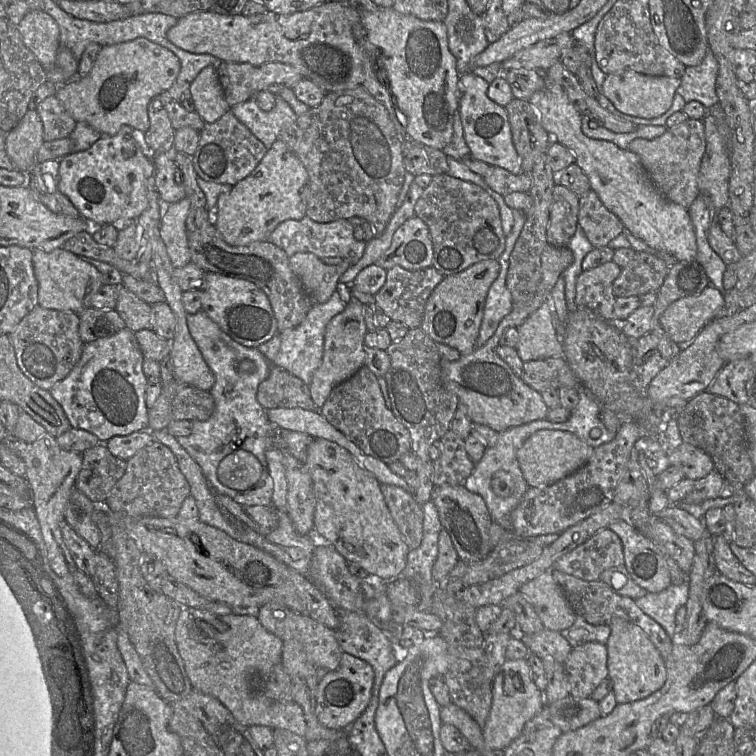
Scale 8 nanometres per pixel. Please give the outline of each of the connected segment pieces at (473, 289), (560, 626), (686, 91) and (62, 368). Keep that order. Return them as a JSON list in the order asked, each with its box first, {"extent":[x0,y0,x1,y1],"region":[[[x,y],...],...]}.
[{"extent":[420,259,499,355],"region":[[[488,259],[475,263],[457,274],[444,277],[426,302],[420,328],[436,343],[455,348],[461,355],[473,352],[476,348],[487,293],[499,272],[499,261]]]},{"extent":[519,571,577,632],"region":[[[550,571],[528,581],[519,591],[531,603],[545,629],[559,632],[574,624],[577,615]]]},{"extent":[676,49,719,110],"region":[[[709,49],[699,65],[686,67],[676,93],[681,95],[686,103],[698,101],[707,110],[710,109],[719,100],[716,94],[718,68],[718,62]]]},{"extent":[7,305,84,391],"region":[[[37,305],[7,335],[20,370],[31,382],[48,391],[68,376],[78,363],[84,347],[79,335],[79,324],[77,313],[45,309]]]}]

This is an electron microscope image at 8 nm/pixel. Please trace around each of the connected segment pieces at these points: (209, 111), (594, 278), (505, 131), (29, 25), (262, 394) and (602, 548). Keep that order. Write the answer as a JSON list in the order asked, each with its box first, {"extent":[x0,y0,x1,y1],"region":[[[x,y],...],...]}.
[{"extent":[190,65,229,123],"region":[[[215,65],[205,67],[190,84],[196,112],[205,123],[213,123],[229,109]]]},{"extent":[576,262,622,321],"region":[[[606,262],[590,270],[582,271],[576,281],[576,306],[585,306],[606,321],[614,321],[613,282],[622,268],[615,262]]]},{"extent":[459,72,523,174],"region":[[[467,72],[460,76],[459,114],[463,125],[464,138],[470,154],[477,160],[491,166],[498,166],[513,174],[523,172],[521,158],[514,146],[508,113],[505,107],[491,100],[487,91],[490,83]]]},{"extent":[17,10,60,69],"region":[[[42,10],[28,12],[17,25],[26,47],[45,69],[53,67],[59,48],[60,31],[55,19]]]},{"extent":[256,365,319,410],"region":[[[271,365],[267,378],[259,384],[256,398],[265,410],[276,408],[319,410],[311,398],[309,385],[275,365]]]},{"extent":[552,528,622,581],"region":[[[605,528],[557,559],[552,568],[585,581],[594,581],[599,580],[605,570],[622,565],[622,542],[615,532]]]}]

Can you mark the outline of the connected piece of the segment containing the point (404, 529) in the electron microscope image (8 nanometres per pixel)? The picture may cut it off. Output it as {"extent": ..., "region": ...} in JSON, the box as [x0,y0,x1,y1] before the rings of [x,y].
{"extent":[381,484,423,550],"region":[[[381,484],[381,492],[389,511],[410,550],[423,540],[423,510],[413,493],[401,487]]]}

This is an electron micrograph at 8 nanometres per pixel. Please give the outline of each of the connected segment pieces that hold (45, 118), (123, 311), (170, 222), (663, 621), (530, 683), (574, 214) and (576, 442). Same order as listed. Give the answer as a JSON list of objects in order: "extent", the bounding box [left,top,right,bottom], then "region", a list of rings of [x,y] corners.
[{"extent":[35,95,77,141],"region":[[[55,95],[45,98],[35,109],[43,123],[45,141],[66,138],[73,132],[77,122]]]},{"extent":[116,286,152,332],"region":[[[120,286],[116,311],[125,322],[126,328],[132,332],[143,329],[152,330],[152,305],[138,298],[133,292]]]},{"extent":[160,197,191,268],"region":[[[189,197],[170,204],[160,221],[160,237],[175,268],[191,262],[186,230],[186,219],[191,208]]]},{"extent":[636,575,689,638],"region":[[[687,575],[687,580],[684,581],[681,584],[671,584],[669,587],[666,589],[658,592],[658,593],[647,593],[645,596],[636,599],[636,604],[637,606],[649,617],[651,617],[653,620],[655,620],[657,623],[659,623],[663,629],[666,631],[666,633],[673,638],[676,634],[676,613],[677,610],[685,606],[687,601],[688,601],[688,596],[689,596],[689,582],[688,582],[688,575]]]},{"extent":[483,659,544,750],"region":[[[526,659],[506,660],[492,683],[492,704],[483,727],[485,745],[492,750],[504,750],[520,736],[525,724],[544,707],[543,691],[535,684]]]},{"extent":[547,184,579,246],"region":[[[556,184],[553,190],[547,241],[552,246],[567,246],[578,225],[579,197],[567,187]]]},{"extent":[517,430,594,487],"region":[[[539,430],[517,451],[522,474],[529,487],[553,484],[581,468],[592,456],[594,448],[576,435],[561,430]]]}]

